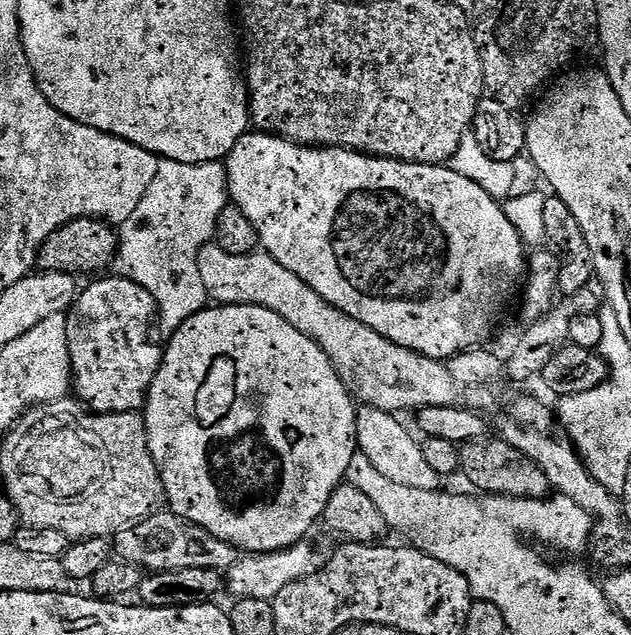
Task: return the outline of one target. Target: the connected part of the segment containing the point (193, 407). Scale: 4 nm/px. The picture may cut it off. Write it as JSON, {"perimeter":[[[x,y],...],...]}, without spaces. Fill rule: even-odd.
{"perimeter":[[[227,304],[214,306],[209,310],[203,310],[194,315],[187,315],[177,325],[182,330],[182,336],[178,340],[190,340],[190,328],[210,328],[210,336],[218,336],[218,356],[206,364],[206,360],[190,360],[190,356],[198,356],[198,352],[174,352],[174,348],[168,344],[165,348],[170,356],[161,353],[160,362],[166,368],[158,365],[154,374],[154,380],[150,384],[150,390],[146,393],[144,401],[144,419],[146,421],[146,441],[150,447],[150,456],[155,462],[163,465],[174,464],[170,473],[164,476],[164,496],[175,516],[184,516],[192,524],[199,528],[212,531],[218,528],[218,512],[226,512],[226,516],[242,515],[242,534],[238,538],[238,549],[243,553],[276,552],[284,548],[290,548],[302,536],[311,531],[315,523],[319,523],[324,506],[335,488],[343,483],[348,472],[348,465],[352,459],[352,445],[356,440],[356,409],[355,401],[346,390],[346,385],[334,371],[334,365],[326,356],[326,352],[311,340],[304,332],[298,332],[280,314],[276,314],[267,308],[261,308],[255,304]]]}

